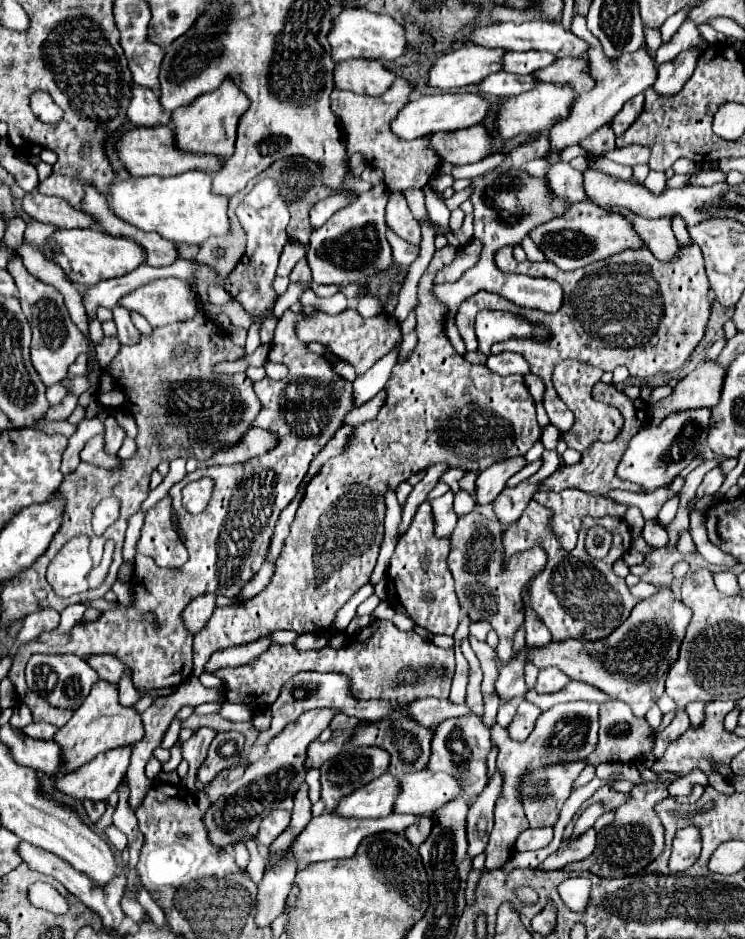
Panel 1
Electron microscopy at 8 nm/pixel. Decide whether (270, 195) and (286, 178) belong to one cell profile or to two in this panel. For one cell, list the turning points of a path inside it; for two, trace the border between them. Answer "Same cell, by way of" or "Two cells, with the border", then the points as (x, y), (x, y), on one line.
Two cells, with the border (260, 179), (272, 178), (279, 185), (280, 193), (284, 196), (284, 201), (286, 201), (290, 214), (290, 220), (286, 229), (289, 240)

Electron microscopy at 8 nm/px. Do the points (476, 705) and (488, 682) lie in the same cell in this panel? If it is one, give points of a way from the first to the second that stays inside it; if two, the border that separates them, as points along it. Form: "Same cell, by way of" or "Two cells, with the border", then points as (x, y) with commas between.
Two cells, with the border (468, 638), (471, 648), (474, 650), (474, 653), (476, 653), (478, 661), (480, 661), (482, 673), (484, 674), (484, 677), (482, 679), (482, 695)

